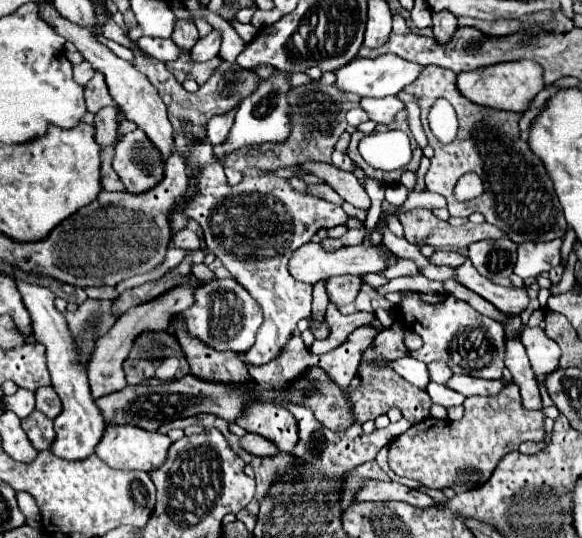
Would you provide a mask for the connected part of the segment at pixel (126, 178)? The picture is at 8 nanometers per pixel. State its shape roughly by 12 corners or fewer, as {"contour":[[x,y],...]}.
{"contour":[[123,135],[113,169],[129,193],[163,179],[163,159],[149,139]]}

